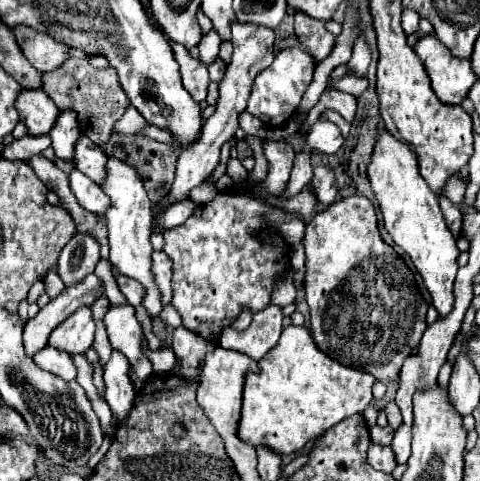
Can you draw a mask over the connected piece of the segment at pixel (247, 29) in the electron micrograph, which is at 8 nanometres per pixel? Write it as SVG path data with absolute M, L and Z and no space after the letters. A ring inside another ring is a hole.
M234 22L232 24L232 44L234 44L234 54L232 54L232 62L228 64L226 74L220 82L220 96L216 102L216 112L204 122L202 140L198 140L198 144L194 144L194 148L186 148L186 152L180 152L174 184L172 184L170 192L158 202L158 208L168 208L176 202L188 200L190 190L200 186L212 174L212 170L218 166L222 144L228 142L234 136L234 132L238 130L238 118L248 106L256 74L262 72L264 68L268 68L274 60L274 30L272 28L258 28L258 24Z

